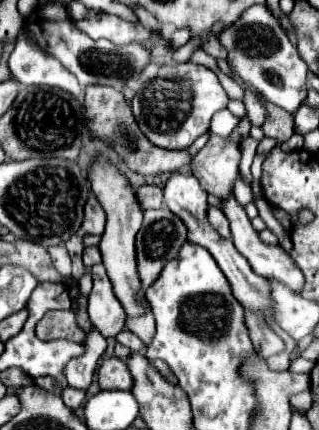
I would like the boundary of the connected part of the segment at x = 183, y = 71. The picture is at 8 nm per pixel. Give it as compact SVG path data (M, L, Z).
M197 63L163 65L157 77L143 83L133 97L133 115L143 135L163 149L187 149L199 135L209 129L211 117L227 107L227 93L221 87L215 71Z

